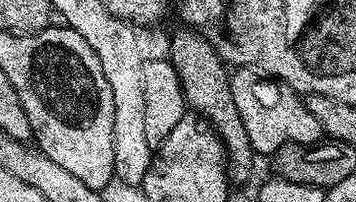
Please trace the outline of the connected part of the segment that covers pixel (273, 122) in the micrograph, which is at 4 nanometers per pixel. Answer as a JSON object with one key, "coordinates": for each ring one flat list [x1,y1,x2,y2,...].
{"coordinates":[[237,68,230,77,230,95,234,95,234,107,246,126,253,154,271,155,283,145,315,145,324,137,322,127,304,105,304,97,283,81,261,75,254,68]]}

